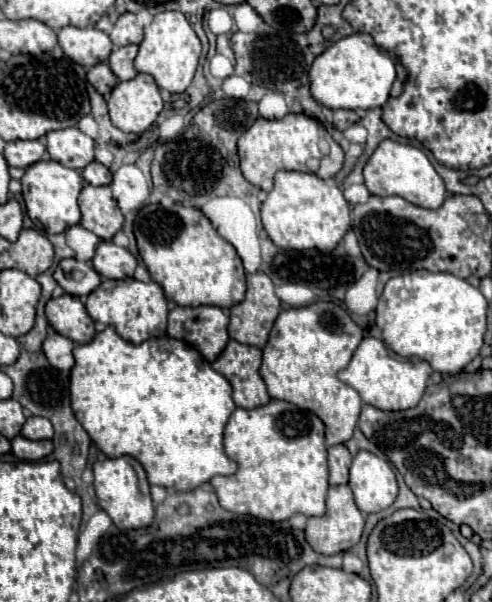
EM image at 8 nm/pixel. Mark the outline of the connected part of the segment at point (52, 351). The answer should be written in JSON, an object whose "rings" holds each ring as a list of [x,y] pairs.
{"rings":[[[54,333],[54,335],[46,337],[44,343],[42,343],[42,351],[48,357],[48,363],[52,367],[60,369],[60,371],[70,371],[72,369],[72,365],[74,365],[72,349],[74,349],[74,343],[60,333]]]}

